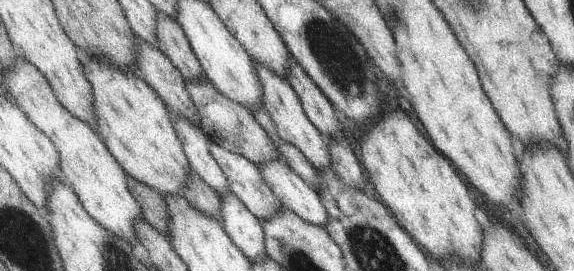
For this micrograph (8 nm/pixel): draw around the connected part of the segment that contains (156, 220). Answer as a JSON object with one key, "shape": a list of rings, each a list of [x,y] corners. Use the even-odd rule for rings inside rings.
{"shape":[[[127,175],[127,183],[134,200],[139,202],[143,219],[163,235],[169,236],[169,214],[162,194],[130,175]]]}

